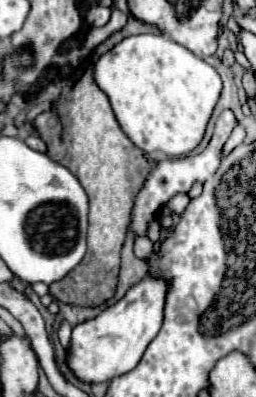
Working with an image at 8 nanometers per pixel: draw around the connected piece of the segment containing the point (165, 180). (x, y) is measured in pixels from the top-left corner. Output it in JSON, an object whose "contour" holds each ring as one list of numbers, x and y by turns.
{"contour":[[225,111,219,115,217,119,217,125,215,125,215,131,213,131,213,137,209,141,209,145,205,147,203,153,199,155,191,155,191,157,183,157,183,159,163,159,157,163,157,167,149,173,147,181,145,181,145,187,139,191,137,195,137,201,135,201,135,209,133,209,133,221,131,221,131,229,135,231,135,235,145,235,147,233,147,223,151,219,155,219,157,211,177,193,187,193,191,189,191,185,195,181,201,181,205,183,207,179,213,177,213,173,217,171,219,163,221,163,221,147,223,143,227,141,231,129,237,125,235,121,235,115,231,111]]}

